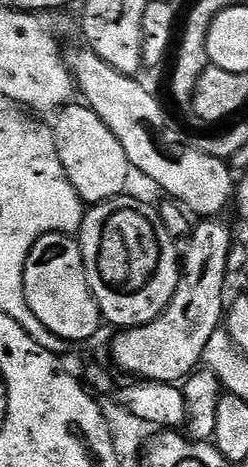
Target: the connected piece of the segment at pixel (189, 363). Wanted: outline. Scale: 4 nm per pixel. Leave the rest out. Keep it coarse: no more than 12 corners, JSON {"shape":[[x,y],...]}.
{"shape":[[204,218],[163,314],[115,333],[112,360],[176,384],[226,315],[232,232]]}

